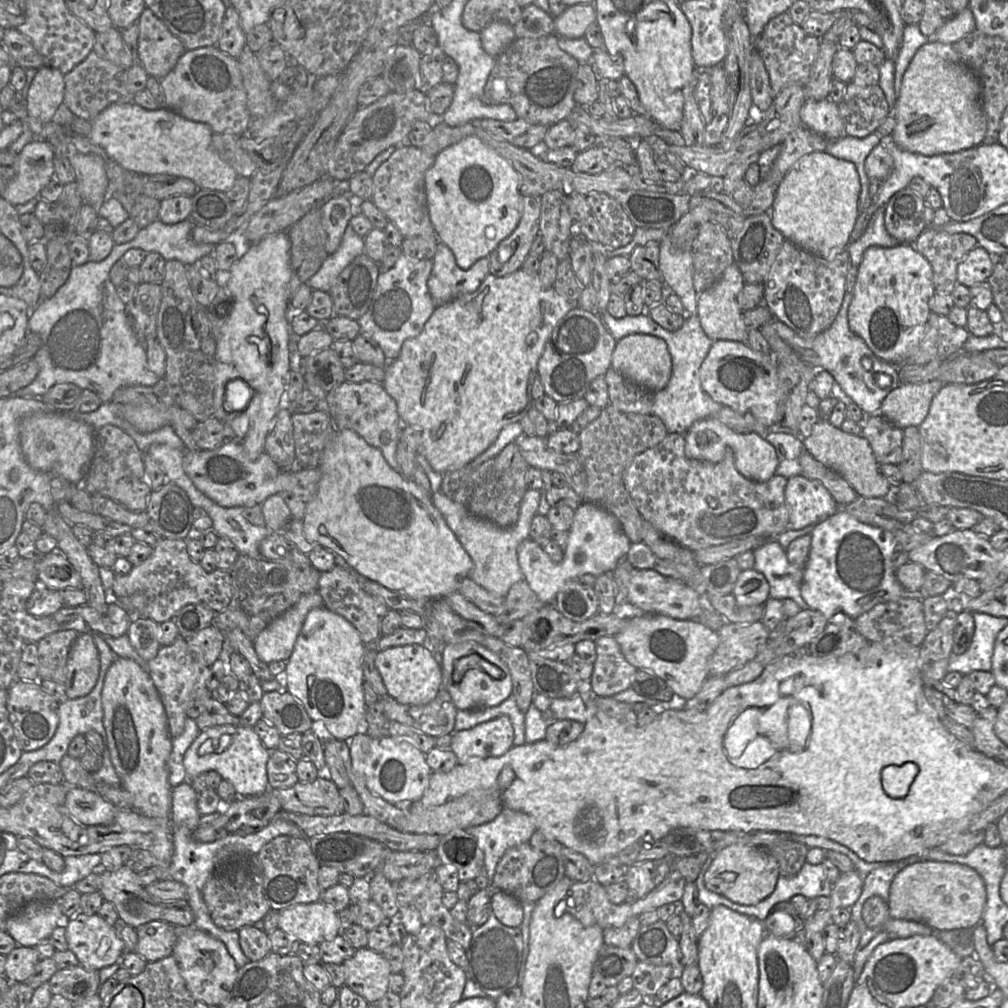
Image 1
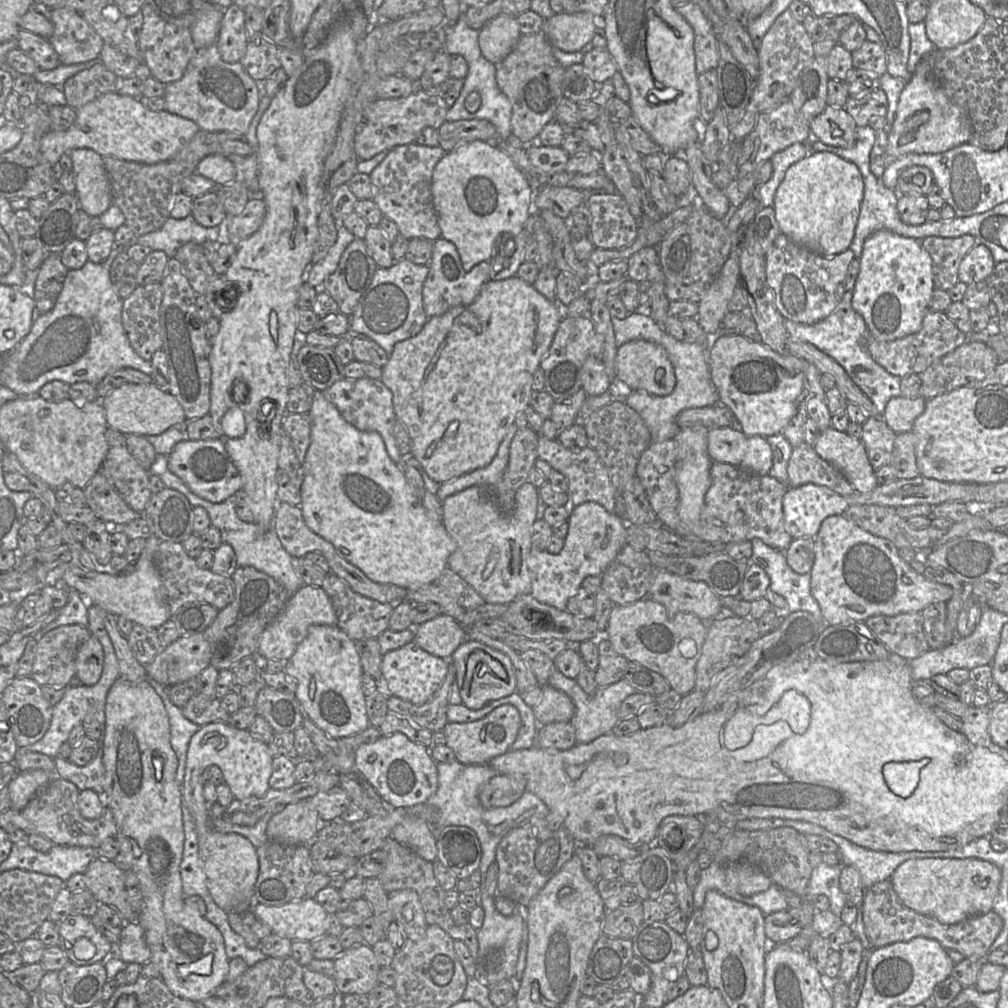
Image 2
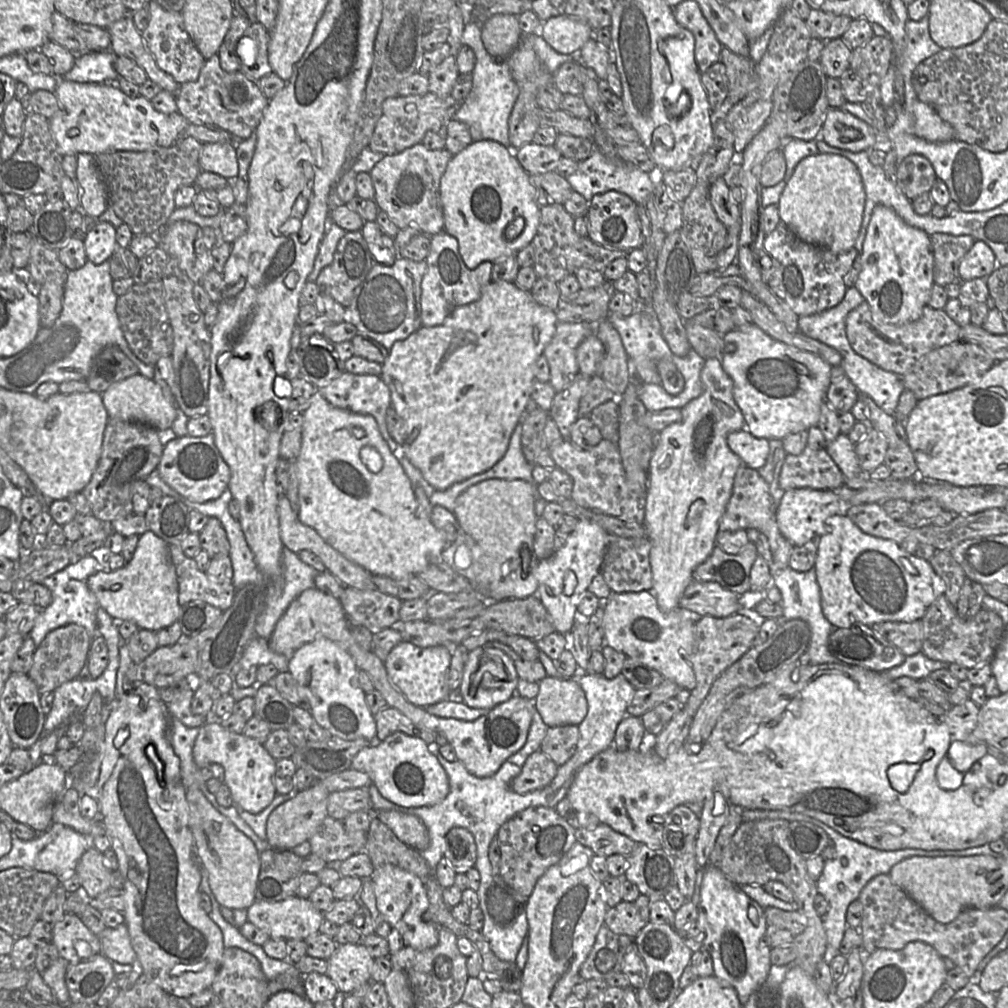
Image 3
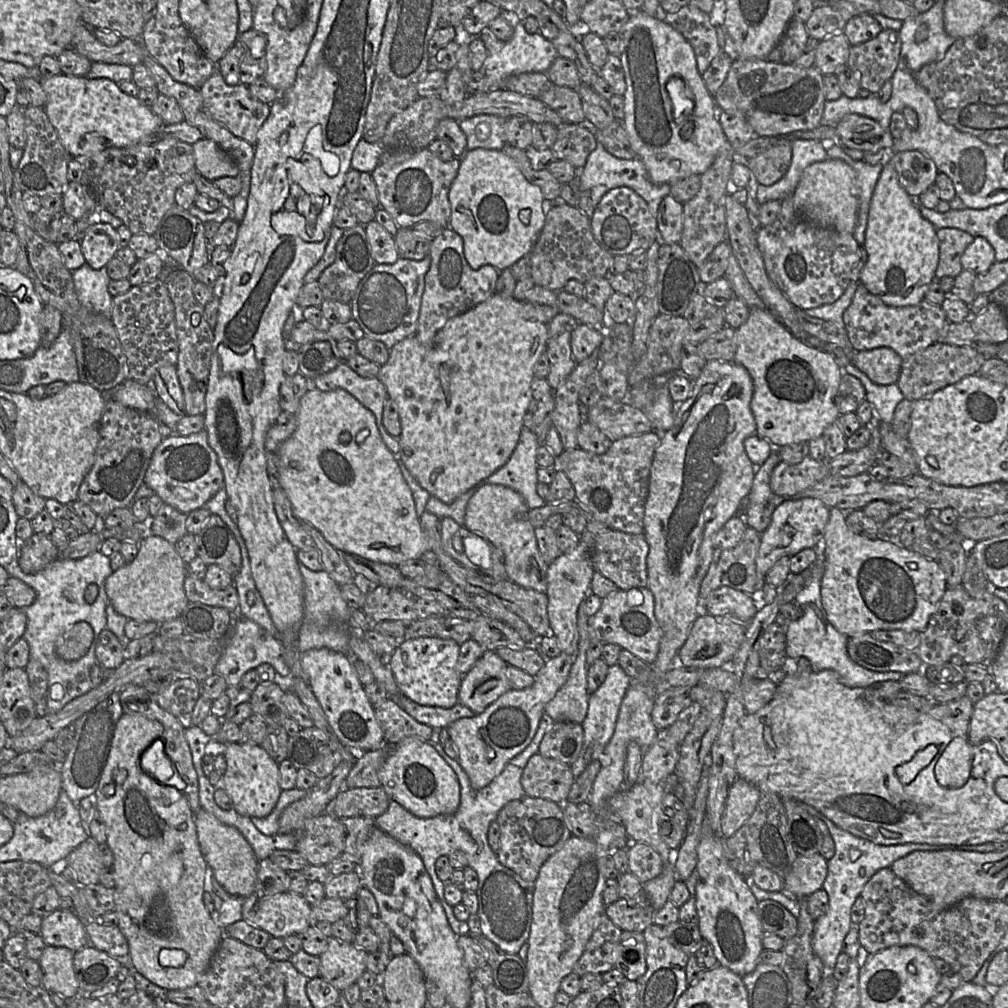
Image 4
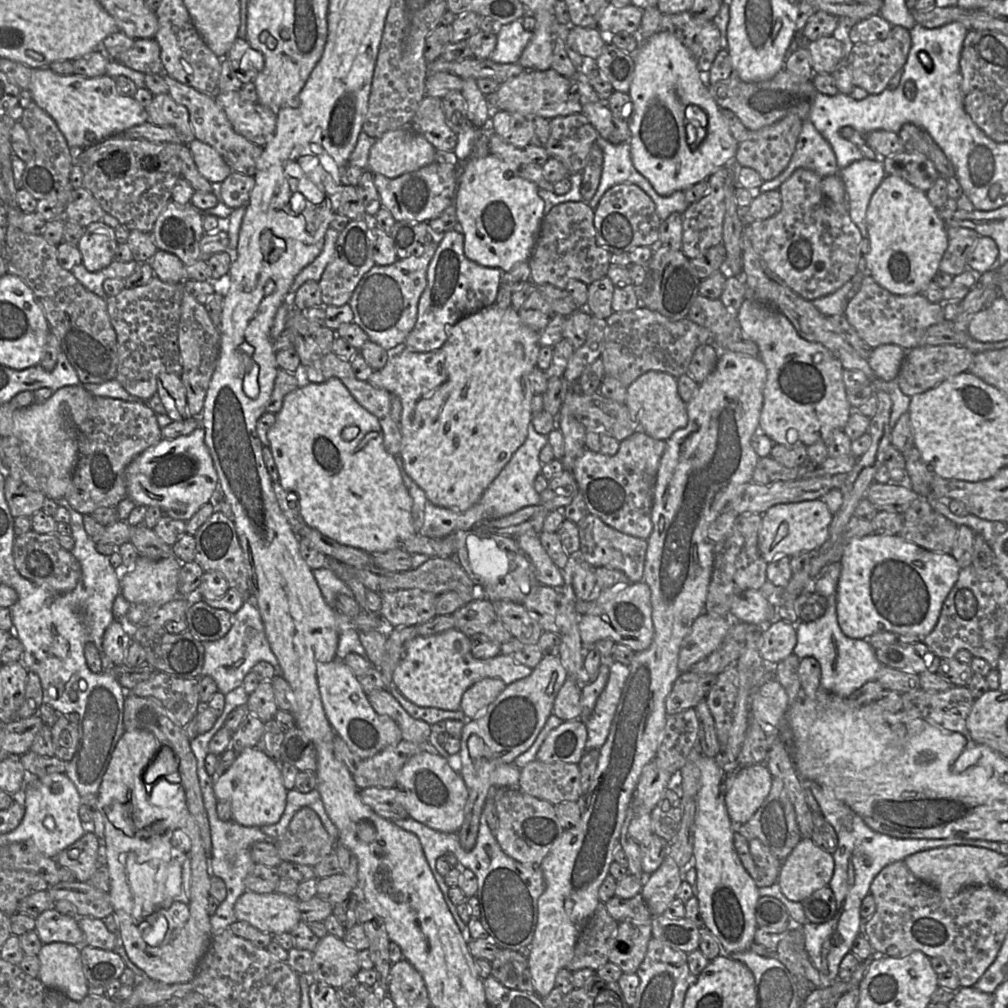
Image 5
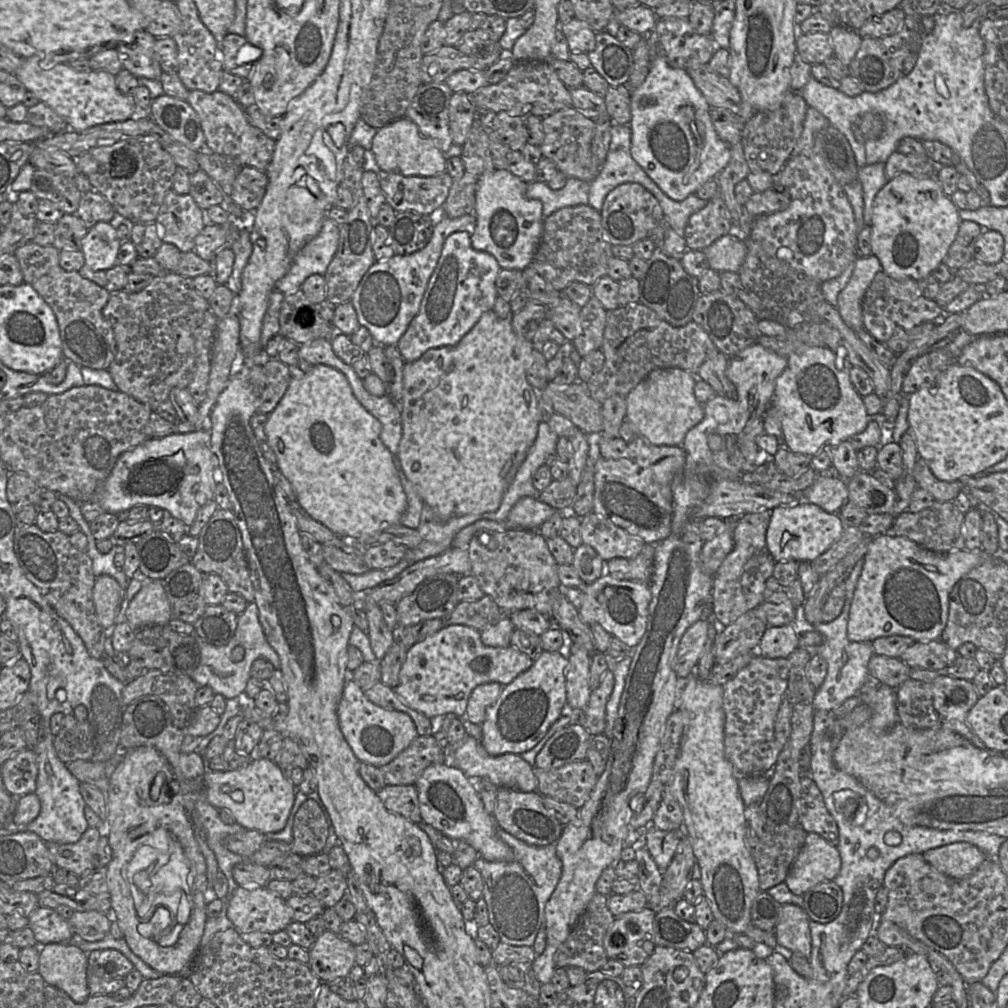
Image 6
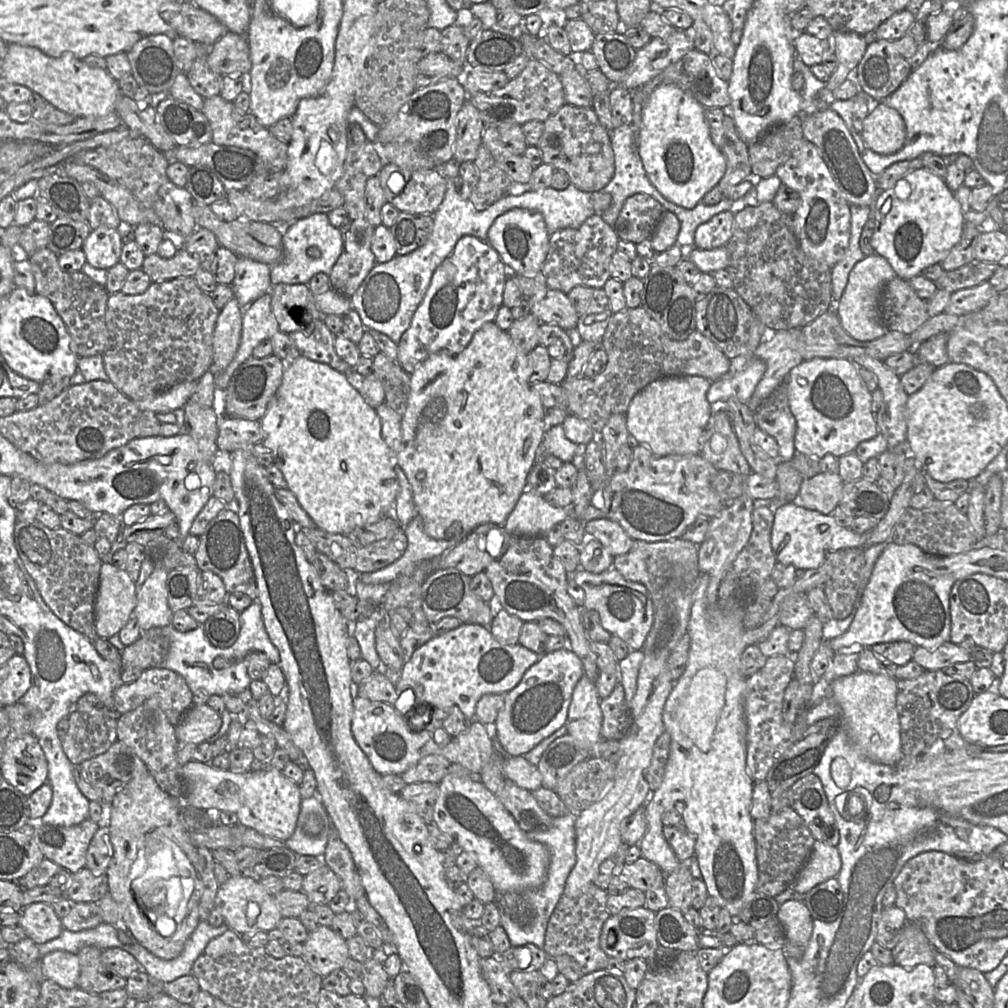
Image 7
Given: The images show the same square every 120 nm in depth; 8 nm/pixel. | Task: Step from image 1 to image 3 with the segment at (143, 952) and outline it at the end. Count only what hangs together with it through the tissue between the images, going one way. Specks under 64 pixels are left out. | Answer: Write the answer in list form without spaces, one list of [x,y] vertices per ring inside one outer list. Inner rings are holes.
[[[125,923],[114,928],[105,928],[98,934],[98,938],[101,953],[111,962],[136,965],[137,955],[132,947],[128,928]]]

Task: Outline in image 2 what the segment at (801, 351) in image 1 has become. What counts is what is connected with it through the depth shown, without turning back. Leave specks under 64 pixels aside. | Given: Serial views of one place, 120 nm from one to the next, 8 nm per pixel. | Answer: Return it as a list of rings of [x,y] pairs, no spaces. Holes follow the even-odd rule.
[[[846,291],[838,307],[824,319],[814,324],[786,320],[784,326],[794,340],[813,344],[836,360],[851,380],[872,401],[877,415],[882,417],[889,400],[901,396],[901,377],[892,375],[872,359],[866,348],[867,325],[864,318],[854,310],[852,302],[853,291]]]

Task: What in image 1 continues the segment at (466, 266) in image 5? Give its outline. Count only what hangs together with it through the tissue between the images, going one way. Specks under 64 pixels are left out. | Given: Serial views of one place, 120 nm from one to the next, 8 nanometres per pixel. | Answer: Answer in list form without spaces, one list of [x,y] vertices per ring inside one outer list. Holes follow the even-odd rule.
[[[438,242],[427,286],[435,306],[476,291],[489,274],[489,258],[477,260],[468,270],[461,269],[451,249]]]

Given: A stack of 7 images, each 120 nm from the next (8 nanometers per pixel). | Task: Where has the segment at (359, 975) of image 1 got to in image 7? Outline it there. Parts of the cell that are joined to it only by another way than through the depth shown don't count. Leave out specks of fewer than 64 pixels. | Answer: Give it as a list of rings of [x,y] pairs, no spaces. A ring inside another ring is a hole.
[[[319,925],[303,943],[302,957],[312,970],[325,977],[342,969],[350,955],[344,938],[331,927]]]

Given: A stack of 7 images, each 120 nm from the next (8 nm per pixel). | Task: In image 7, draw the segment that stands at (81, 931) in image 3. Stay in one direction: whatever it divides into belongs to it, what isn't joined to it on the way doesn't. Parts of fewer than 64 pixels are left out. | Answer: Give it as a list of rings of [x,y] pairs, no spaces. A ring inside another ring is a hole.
[[[43,902],[25,907],[20,912],[19,926],[36,945],[57,938],[64,929],[52,906]]]

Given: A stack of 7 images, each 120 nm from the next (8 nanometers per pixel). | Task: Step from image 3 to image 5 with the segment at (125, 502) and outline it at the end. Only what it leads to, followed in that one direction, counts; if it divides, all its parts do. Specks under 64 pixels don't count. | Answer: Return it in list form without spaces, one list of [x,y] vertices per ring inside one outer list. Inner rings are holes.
[[[94,396],[79,427],[78,462],[65,498],[83,515],[100,507],[117,506],[127,496],[127,466],[148,447],[162,439],[157,414],[146,401],[131,402]]]

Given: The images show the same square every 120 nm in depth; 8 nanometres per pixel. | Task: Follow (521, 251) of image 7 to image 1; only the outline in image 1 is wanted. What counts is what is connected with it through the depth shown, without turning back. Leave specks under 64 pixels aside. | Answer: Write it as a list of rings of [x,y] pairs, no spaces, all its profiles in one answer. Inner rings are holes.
[[[469,136],[439,152],[425,173],[425,190],[431,223],[438,240],[447,245],[457,265],[468,270],[477,260],[488,257],[517,227],[523,212],[519,175],[511,163],[479,138]]]

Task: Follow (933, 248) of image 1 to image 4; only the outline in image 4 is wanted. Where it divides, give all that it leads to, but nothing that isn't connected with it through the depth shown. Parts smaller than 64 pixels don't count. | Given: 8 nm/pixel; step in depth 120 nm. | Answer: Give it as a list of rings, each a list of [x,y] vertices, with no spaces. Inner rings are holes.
[[[956,228],[938,229],[937,237],[939,239],[939,262],[935,278],[958,276],[963,271],[961,257],[975,237]]]

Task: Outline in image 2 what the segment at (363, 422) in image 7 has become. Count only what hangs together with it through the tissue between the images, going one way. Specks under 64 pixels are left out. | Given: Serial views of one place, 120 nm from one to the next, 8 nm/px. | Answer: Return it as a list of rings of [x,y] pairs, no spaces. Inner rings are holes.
[[[315,390],[312,406],[308,413],[311,417],[311,442],[305,461],[302,464],[303,483],[301,485],[300,504],[300,509],[307,526],[313,532],[332,543],[341,557],[358,567],[373,582],[393,584],[405,589],[434,583],[447,567],[447,560],[456,550],[457,543],[447,533],[442,521],[434,520],[427,515],[421,499],[415,494],[407,481],[401,465],[395,463],[390,458],[381,435],[376,431],[360,431],[348,423],[335,406],[325,398],[322,391]]]

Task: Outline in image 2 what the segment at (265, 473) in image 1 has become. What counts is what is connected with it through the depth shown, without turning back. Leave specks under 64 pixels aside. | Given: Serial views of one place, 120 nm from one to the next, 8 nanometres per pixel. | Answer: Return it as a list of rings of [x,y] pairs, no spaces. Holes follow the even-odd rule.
[[[221,439],[190,440],[177,443],[168,455],[169,470],[197,496],[220,503],[242,489],[242,479]]]

